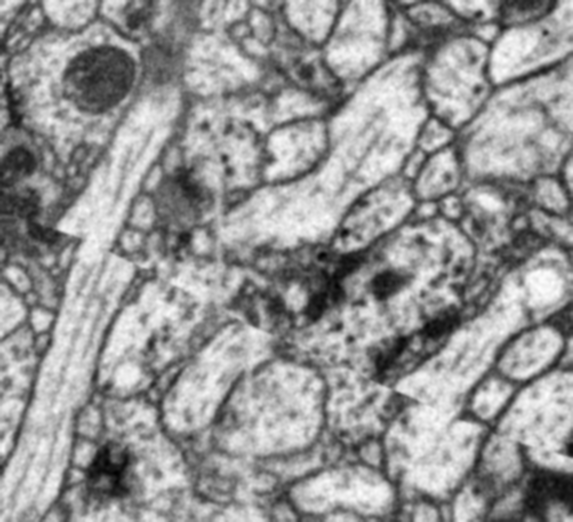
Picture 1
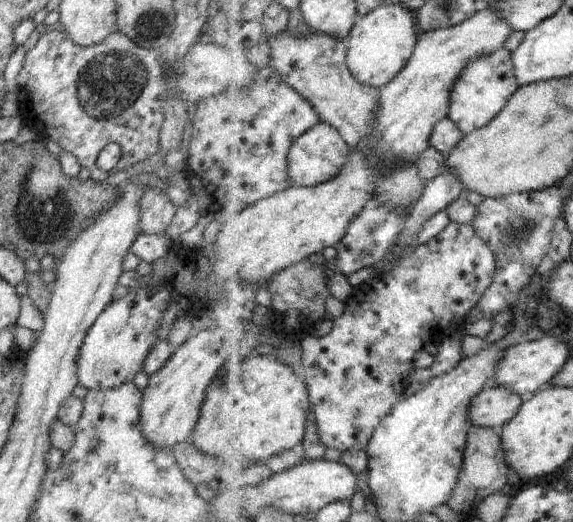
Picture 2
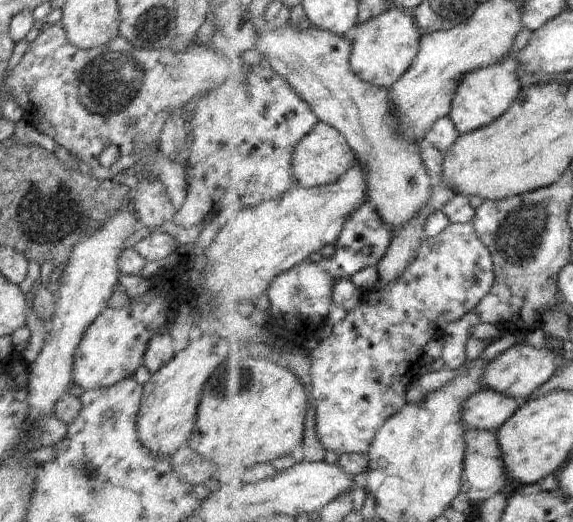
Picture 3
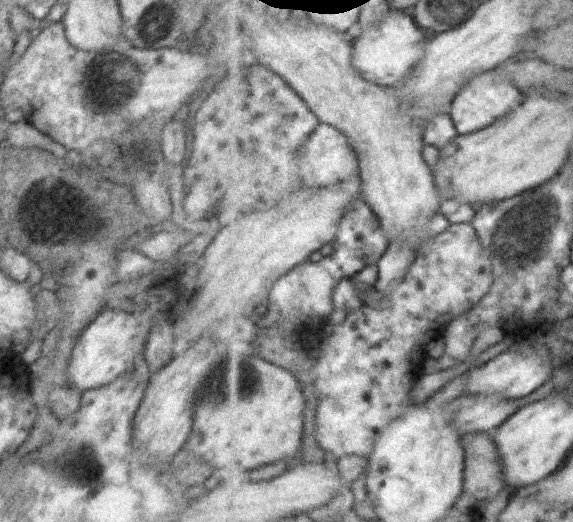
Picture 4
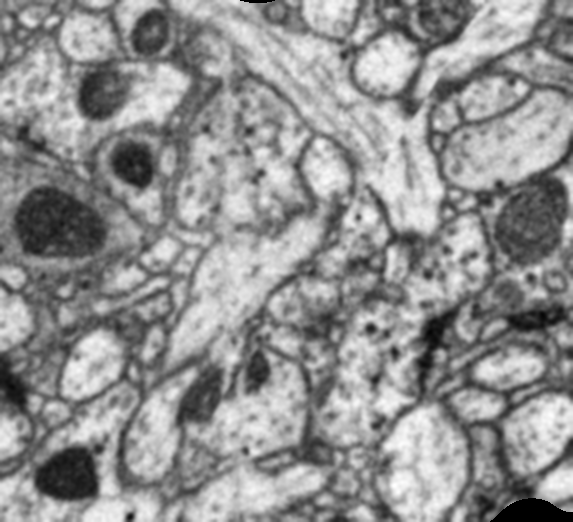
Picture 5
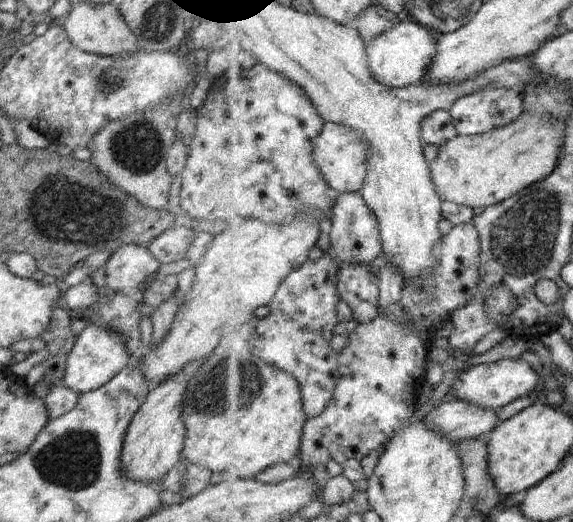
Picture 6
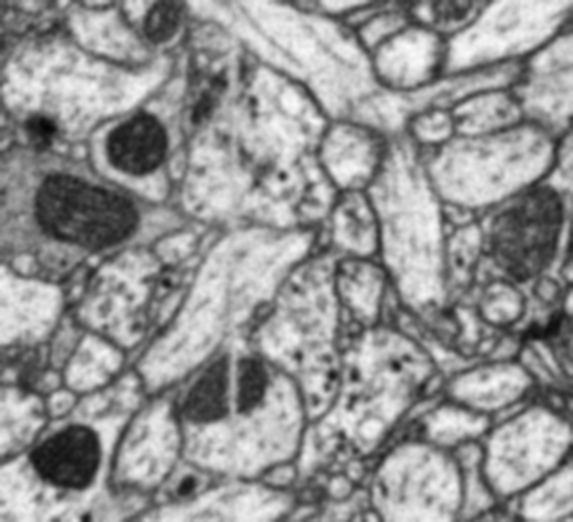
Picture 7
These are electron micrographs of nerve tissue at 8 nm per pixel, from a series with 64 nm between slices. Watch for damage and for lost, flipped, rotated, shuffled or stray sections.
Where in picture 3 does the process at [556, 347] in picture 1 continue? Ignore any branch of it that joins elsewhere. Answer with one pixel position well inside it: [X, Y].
[519, 372]

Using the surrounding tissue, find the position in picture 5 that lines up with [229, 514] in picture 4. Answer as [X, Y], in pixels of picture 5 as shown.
[236, 502]

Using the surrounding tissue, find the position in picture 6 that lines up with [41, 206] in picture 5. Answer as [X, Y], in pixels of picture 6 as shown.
[48, 194]

